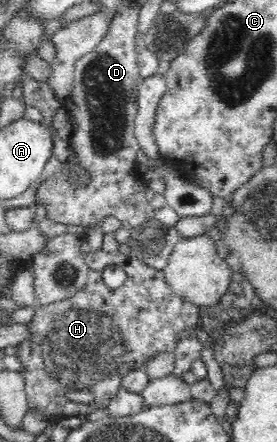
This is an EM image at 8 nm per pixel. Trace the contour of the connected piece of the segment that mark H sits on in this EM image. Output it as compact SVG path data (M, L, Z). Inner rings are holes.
M102 249L90 250L85 258L89 267L86 287L69 299L38 309L36 317L28 323L28 330L32 332L30 339L17 346L16 355L24 365L20 374L26 378L28 409L44 410L52 416L54 422L61 418L86 416L98 409L106 409L121 388L126 372L144 368L146 362L159 353L173 352L180 333L187 327L198 326L198 313L202 309L174 292L162 268L150 266L140 258ZM110 265L120 265L127 275L123 285L116 289L102 280L102 271Z

